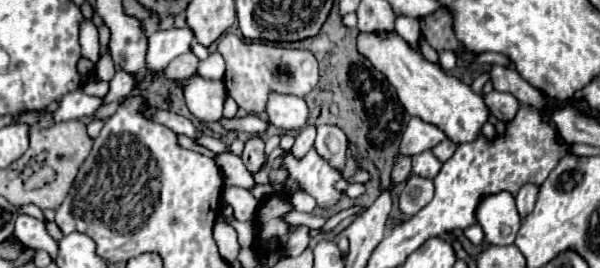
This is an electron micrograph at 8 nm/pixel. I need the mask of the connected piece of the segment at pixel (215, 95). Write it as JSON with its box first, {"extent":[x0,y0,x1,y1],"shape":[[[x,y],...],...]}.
{"extent":[184,78,226,122],"shape":[[[192,78],[184,86],[184,98],[188,110],[206,122],[218,122],[222,118],[222,106],[226,98],[222,80]]]}

